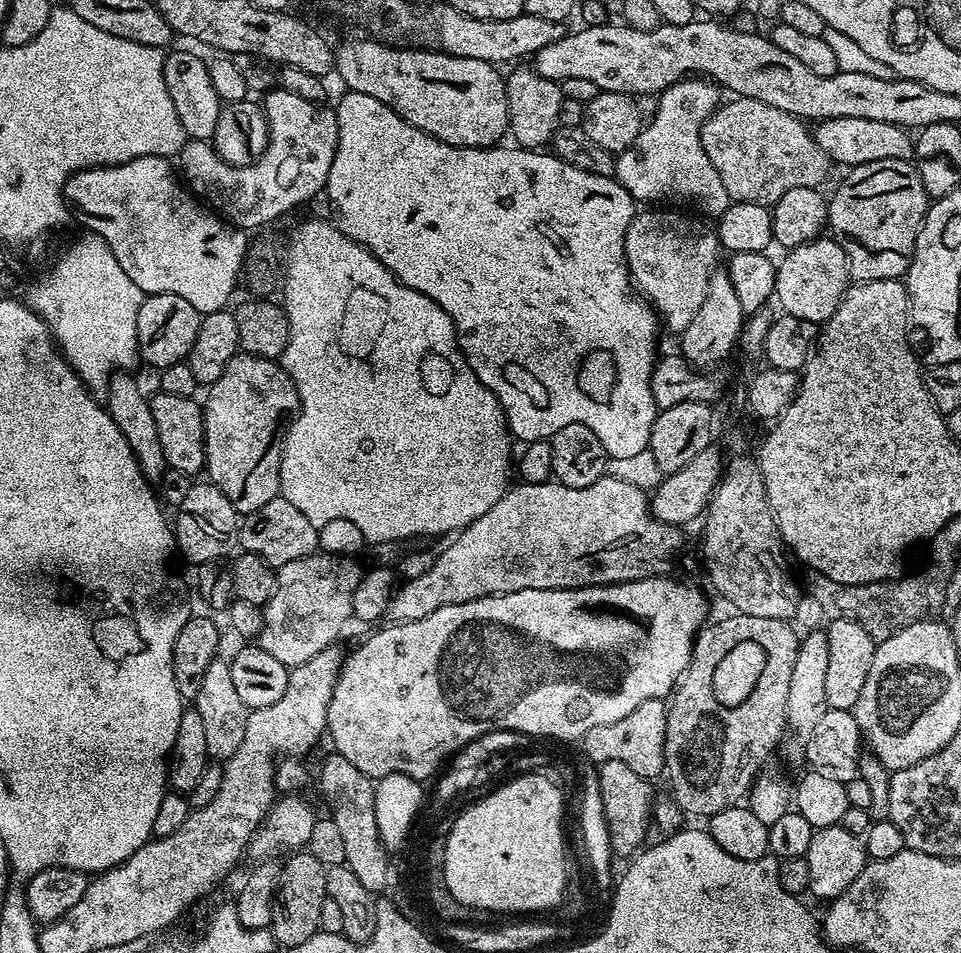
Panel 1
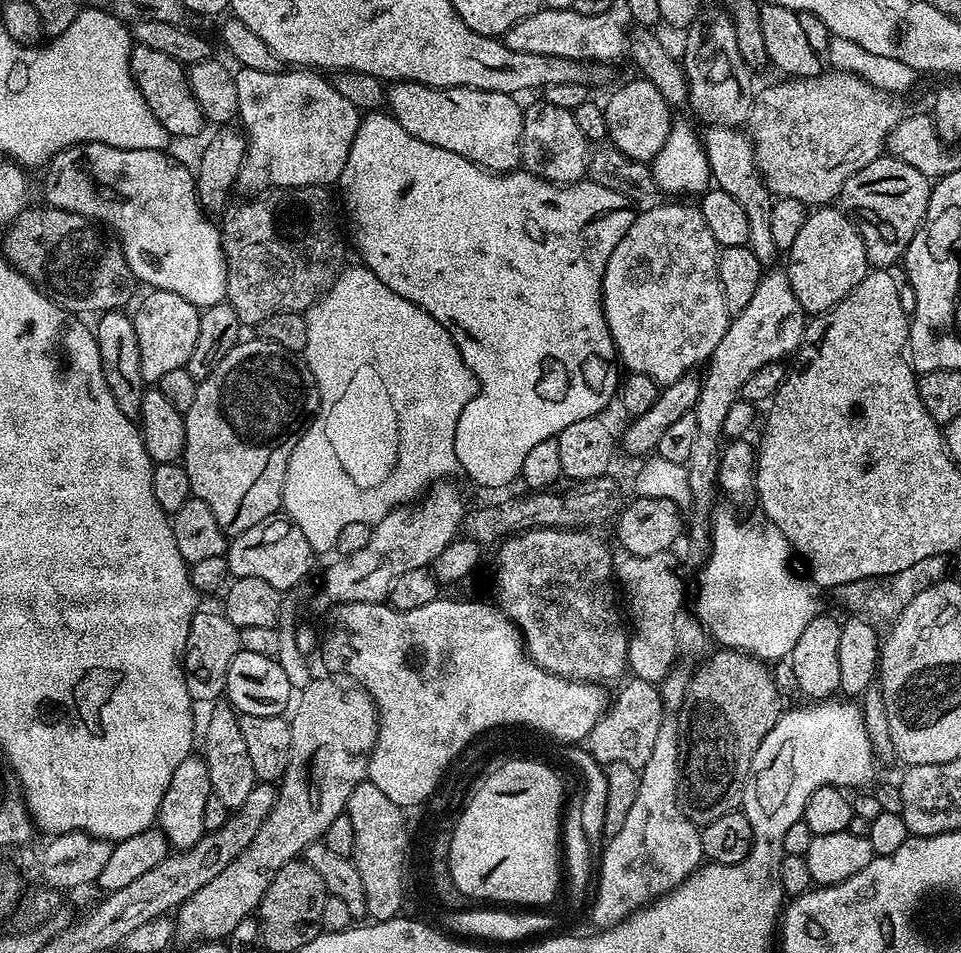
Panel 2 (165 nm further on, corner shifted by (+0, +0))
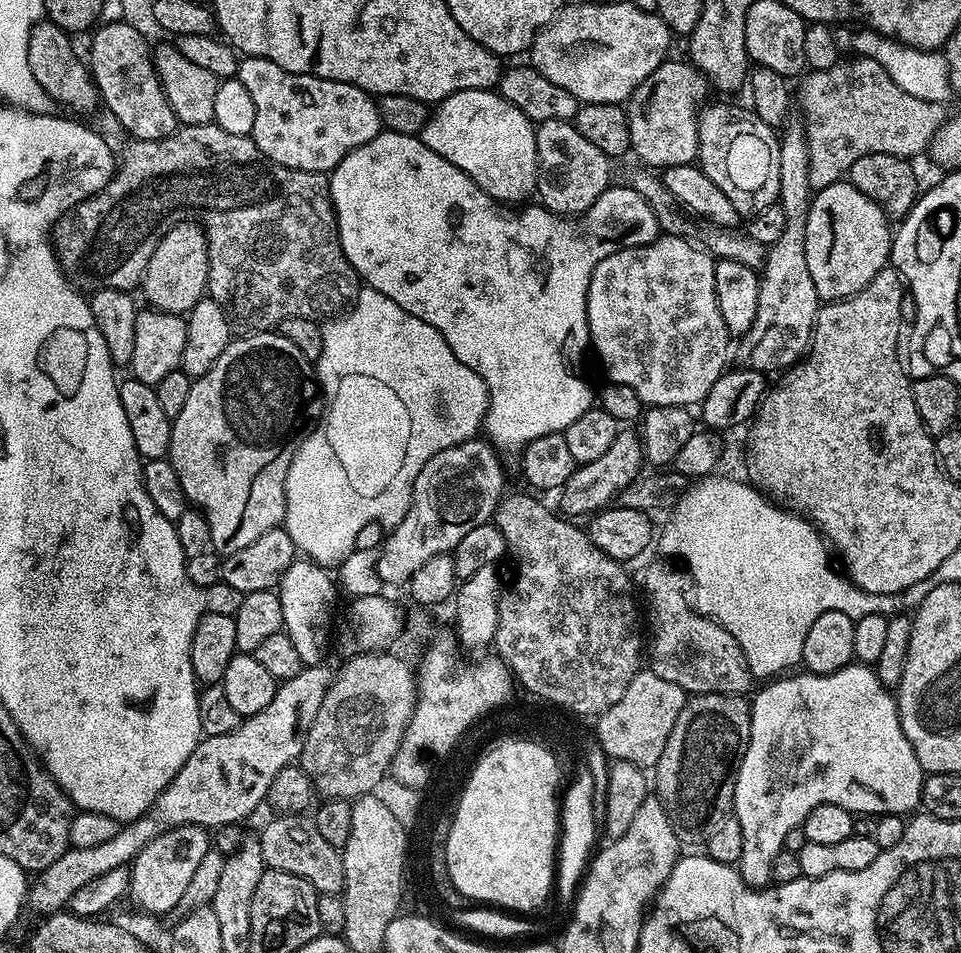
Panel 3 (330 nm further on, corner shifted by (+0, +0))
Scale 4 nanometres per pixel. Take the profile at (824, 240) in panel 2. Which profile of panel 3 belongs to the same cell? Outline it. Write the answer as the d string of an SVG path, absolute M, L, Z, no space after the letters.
M841 178L836 183L819 189L813 195L806 218L806 267L810 269L810 278L814 278L814 290L818 290L821 301L844 300L867 286L883 268L889 267L892 255L893 225L890 217L862 190L858 190L847 179Z

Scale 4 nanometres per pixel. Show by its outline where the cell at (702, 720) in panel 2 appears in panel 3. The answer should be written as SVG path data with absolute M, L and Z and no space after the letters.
M706 693L685 699L682 714L678 714L678 722L674 722L674 730L670 730L670 738L666 738L666 750L662 750L662 758L658 758L654 769L655 795L666 810L670 826L676 837L680 839L681 845L703 845L710 838L710 834L718 830L721 822L733 815L736 775L746 754L746 746L750 742L751 721L752 709L743 695Z

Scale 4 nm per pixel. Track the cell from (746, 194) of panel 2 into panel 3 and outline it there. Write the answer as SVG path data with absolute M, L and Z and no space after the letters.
M712 104L700 109L698 122L698 146L700 154L698 167L721 188L722 194L730 198L734 210L738 210L741 217L750 218L758 214L758 210L766 210L766 206L777 203L780 199L780 179L778 178L778 158L780 157L780 142L777 129L766 126L762 118L752 111L751 107L739 108L736 104Z

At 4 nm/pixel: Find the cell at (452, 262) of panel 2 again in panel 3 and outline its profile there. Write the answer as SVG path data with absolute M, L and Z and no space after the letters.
M387 130L381 131L379 136L366 142L366 146L358 146L358 150L346 154L346 158L342 158L342 162L332 169L328 189L332 195L332 205L336 207L336 229L340 235L342 250L350 266L354 266L354 270L360 275L361 281L367 287L378 290L378 294L386 294L390 302L398 302L398 306L414 314L414 318L430 322L430 326L434 326L434 330L438 330L438 334L446 338L458 362L470 366L470 370L477 372L486 382L488 415L482 432L493 448L504 454L505 452L519 454L524 451L527 444L534 442L534 438L542 438L542 434L555 432L563 434L570 426L570 422L582 418L586 410L594 407L594 388L592 392L591 382L584 377L584 351L587 353L590 348L586 294L590 290L594 266L598 266L602 258L610 258L610 254L623 248L646 246L661 235L658 218L654 210L650 210L650 202L646 202L642 194L635 192L631 186L624 188L610 186L594 202L594 206L590 206L590 210L580 213L575 218L556 216L543 206L535 206L536 208L524 206L519 210L513 210L501 204L499 200L490 199L469 176L458 170L458 166L446 162L442 154L434 154L434 150L430 150L430 146L426 146L419 135L407 136Z

